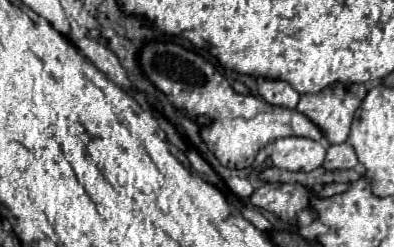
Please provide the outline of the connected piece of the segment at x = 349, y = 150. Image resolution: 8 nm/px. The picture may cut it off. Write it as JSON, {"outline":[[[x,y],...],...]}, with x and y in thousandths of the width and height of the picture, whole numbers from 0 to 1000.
{"outline":[[[865,579],[865,587],[840,587],[830,603],[830,636],[820,652],[820,676],[830,692],[850,692],[850,684],[896,684],[906,668],[906,628],[896,611],[896,595],[886,579]]]}

